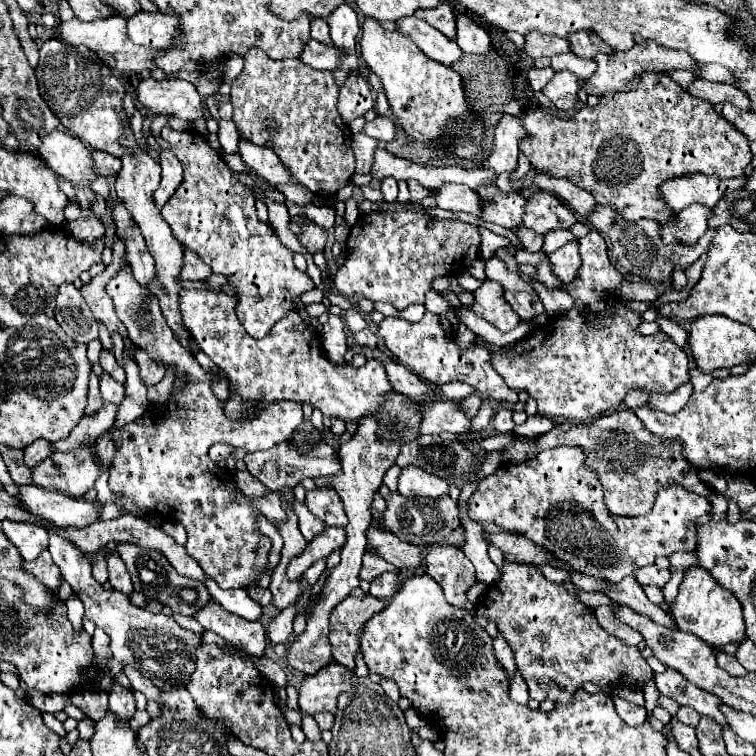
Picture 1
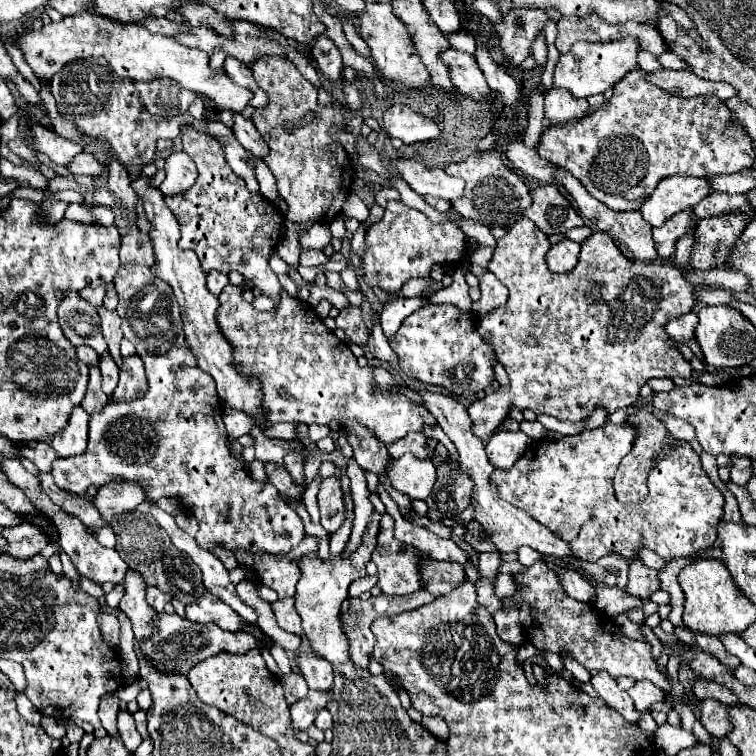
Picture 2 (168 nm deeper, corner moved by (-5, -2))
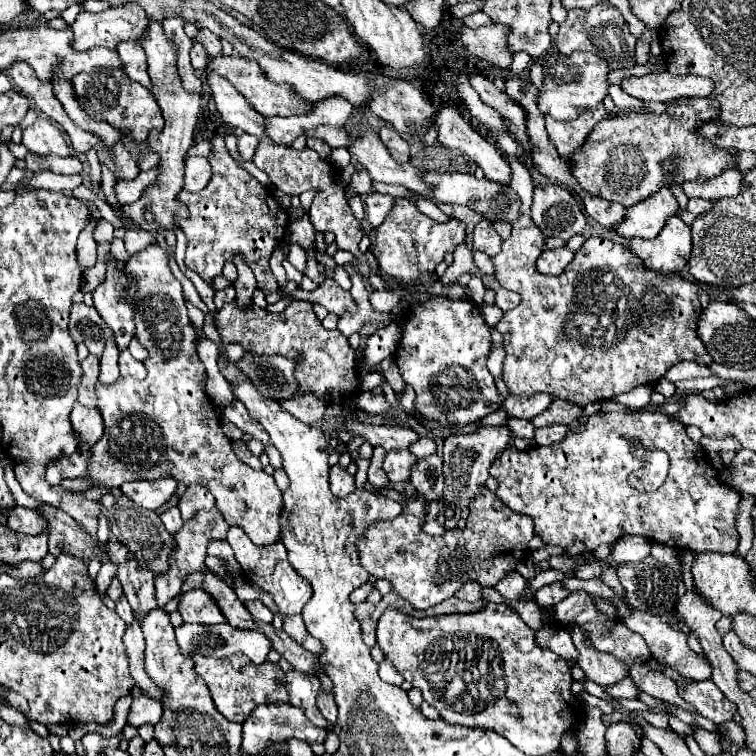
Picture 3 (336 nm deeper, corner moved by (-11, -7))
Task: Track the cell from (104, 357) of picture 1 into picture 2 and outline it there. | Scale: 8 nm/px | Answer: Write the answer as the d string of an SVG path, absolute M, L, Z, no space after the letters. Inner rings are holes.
M99 308L99 316L101 316L101 330L103 330L103 336L107 340L107 346L109 346L109 354L111 358L115 360L117 366L121 366L121 354L119 354L119 342L123 338L121 334L121 320L117 316L117 312L111 312L111 310L105 310L105 308Z

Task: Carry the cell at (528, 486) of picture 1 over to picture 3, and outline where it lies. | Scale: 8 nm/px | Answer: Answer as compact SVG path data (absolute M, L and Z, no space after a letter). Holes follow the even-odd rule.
M595 413L585 423L583 431L567 433L563 441L547 447L531 447L519 451L517 447L507 447L497 455L489 467L489 475L497 479L497 497L507 503L509 509L529 515L535 521L535 535L543 539L545 545L559 545L569 549L575 539L587 543L587 553L593 553L599 545L613 545L623 535L641 535L653 543L663 543L677 549L687 549L691 553L719 551L733 553L739 545L739 533L735 521L739 515L741 495L719 481L717 469L709 463L705 451L699 443L691 441L685 433L685 425L671 421L663 413ZM637 437L645 447L663 449L671 457L671 469L667 481L653 493L639 493L629 485L629 473L639 469L639 459L629 451L629 439Z

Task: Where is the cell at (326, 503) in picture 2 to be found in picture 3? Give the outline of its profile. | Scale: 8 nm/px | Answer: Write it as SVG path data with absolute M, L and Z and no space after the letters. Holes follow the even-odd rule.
M335 463L329 471L329 483L331 483L331 491L337 497L345 497L355 489L355 477L347 473L345 467L341 467L339 463Z

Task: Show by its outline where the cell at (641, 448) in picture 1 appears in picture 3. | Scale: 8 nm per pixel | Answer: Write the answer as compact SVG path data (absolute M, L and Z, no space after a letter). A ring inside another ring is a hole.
M647 451L643 459L645 459L645 465L635 473L631 473L629 481L637 491L657 489L665 481L665 475L669 471L669 457L659 451Z

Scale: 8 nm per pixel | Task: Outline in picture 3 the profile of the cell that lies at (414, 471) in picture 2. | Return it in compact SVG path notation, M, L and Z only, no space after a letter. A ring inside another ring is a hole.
M409 449L387 451L385 459L383 459L383 471L387 473L391 483L403 483L403 481L409 481L413 463L415 463L415 455Z

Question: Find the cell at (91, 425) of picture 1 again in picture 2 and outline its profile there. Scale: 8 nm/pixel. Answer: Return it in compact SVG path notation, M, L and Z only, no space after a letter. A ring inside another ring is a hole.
M137 354L123 358L119 384L111 396L113 402L133 402L137 398L143 398L145 394L147 394L147 380L141 358L137 358Z

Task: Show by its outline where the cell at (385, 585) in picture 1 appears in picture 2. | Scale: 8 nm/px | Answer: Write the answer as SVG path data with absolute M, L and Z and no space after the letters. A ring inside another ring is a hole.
M383 514L381 528L377 534L377 548L373 562L377 564L377 586L385 594L413 594L421 590L419 560L425 554L393 538L393 518Z

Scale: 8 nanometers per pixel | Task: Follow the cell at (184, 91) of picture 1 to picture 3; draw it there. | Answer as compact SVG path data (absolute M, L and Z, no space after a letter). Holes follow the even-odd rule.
M133 39L131 43L119 43L117 53L119 53L119 59L123 59L125 73L133 81L145 85L147 89L153 89L151 81L149 81L149 75L147 75L147 57L145 57L145 51L139 45L139 41Z

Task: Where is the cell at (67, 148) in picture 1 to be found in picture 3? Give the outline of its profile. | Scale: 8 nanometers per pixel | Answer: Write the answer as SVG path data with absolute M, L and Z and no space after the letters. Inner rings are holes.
M39 117L31 127L23 131L21 143L29 151L39 155L59 155L59 157L71 155L71 147L65 143L63 135L59 133L59 127L45 117Z

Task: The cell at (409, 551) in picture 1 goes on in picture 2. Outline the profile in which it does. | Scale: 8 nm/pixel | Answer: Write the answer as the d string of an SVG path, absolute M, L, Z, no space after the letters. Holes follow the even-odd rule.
M423 558L419 562L419 570L421 570L421 580L425 582L423 590L437 594L437 596L451 592L455 586L465 582L463 568L461 568L461 564L455 564L455 562Z

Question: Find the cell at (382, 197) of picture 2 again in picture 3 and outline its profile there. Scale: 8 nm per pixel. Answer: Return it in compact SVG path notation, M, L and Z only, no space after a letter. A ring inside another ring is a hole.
M369 193L365 197L365 217L367 217L367 221L369 221L369 225L373 229L383 223L383 219L391 211L391 205L393 203L395 203L393 197L381 195L381 193Z

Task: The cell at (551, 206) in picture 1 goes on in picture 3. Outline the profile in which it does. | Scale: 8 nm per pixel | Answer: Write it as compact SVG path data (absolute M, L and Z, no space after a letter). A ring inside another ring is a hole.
M543 185L533 191L531 219L545 237L571 239L585 227L585 215L573 193L561 185Z

